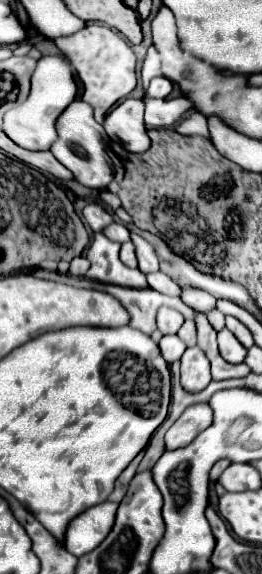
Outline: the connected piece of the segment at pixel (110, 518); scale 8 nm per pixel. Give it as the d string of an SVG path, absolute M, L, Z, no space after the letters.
M107 500L75 516L65 530L65 550L75 556L83 556L83 552L99 546L115 522L117 508L117 502Z

